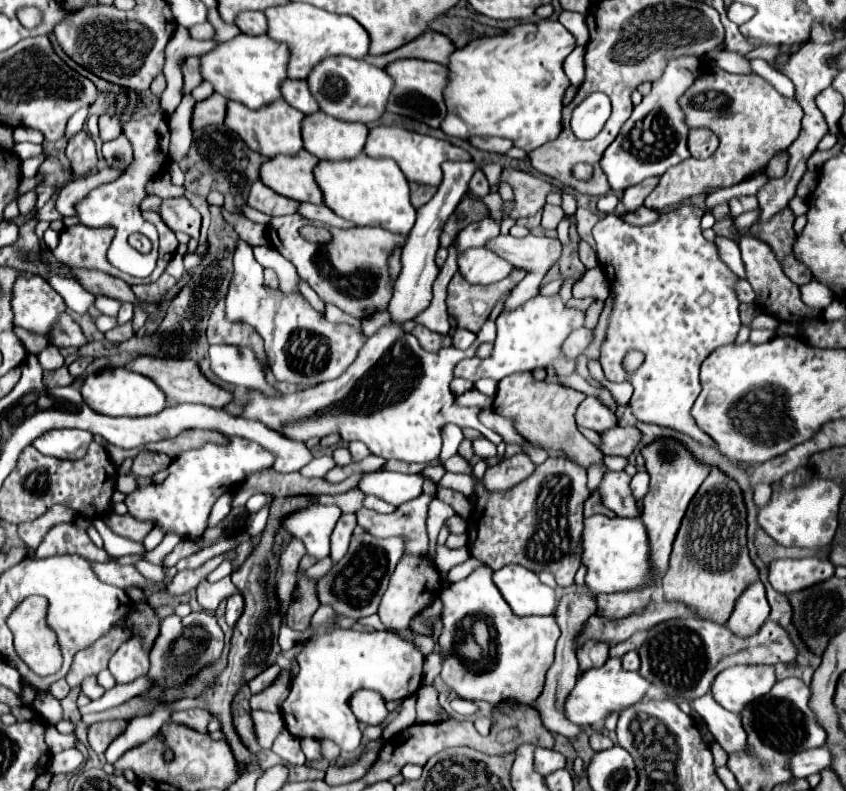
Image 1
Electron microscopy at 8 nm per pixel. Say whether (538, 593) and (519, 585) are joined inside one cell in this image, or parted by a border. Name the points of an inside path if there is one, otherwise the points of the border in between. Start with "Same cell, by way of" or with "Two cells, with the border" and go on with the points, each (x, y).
Same cell, by way of (527, 593)

